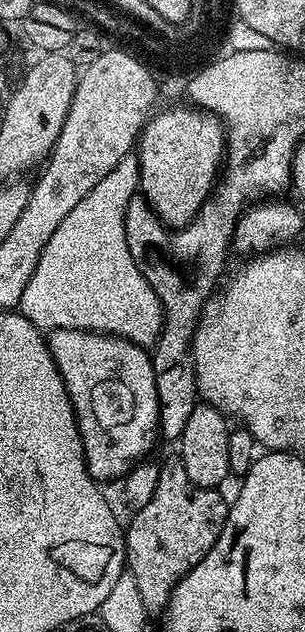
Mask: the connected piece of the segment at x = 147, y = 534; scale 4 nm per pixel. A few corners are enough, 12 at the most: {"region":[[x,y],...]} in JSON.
{"region":[[178,456],[125,525],[148,614],[217,543],[228,498]]}

